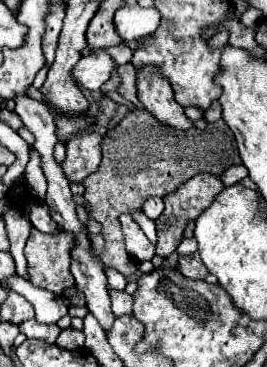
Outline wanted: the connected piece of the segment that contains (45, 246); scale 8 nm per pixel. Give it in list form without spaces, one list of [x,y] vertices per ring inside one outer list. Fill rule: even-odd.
[[[33,228],[24,249],[29,281],[34,286],[45,288],[55,294],[61,294],[65,288],[73,286],[75,282],[69,272],[71,246],[73,236],[67,232],[49,236]]]

